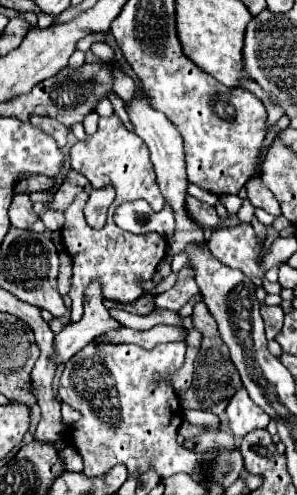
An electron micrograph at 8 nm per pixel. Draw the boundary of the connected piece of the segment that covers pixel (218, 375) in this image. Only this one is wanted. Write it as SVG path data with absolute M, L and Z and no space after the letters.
M203 301L193 307L193 321L195 321L195 327L203 331L203 341L201 341L199 357L195 359L195 373L193 373L191 389L187 389L179 397L179 401L181 401L183 409L209 411L209 413L215 413L217 417L221 417L225 413L227 403L231 401L231 397L241 387L241 379L239 379L239 373L237 373L237 369L235 369L235 365L233 365L231 357L229 357L227 345L221 341L221 335L217 331L217 323L211 317L211 313L209 313L209 309L205 307Z

